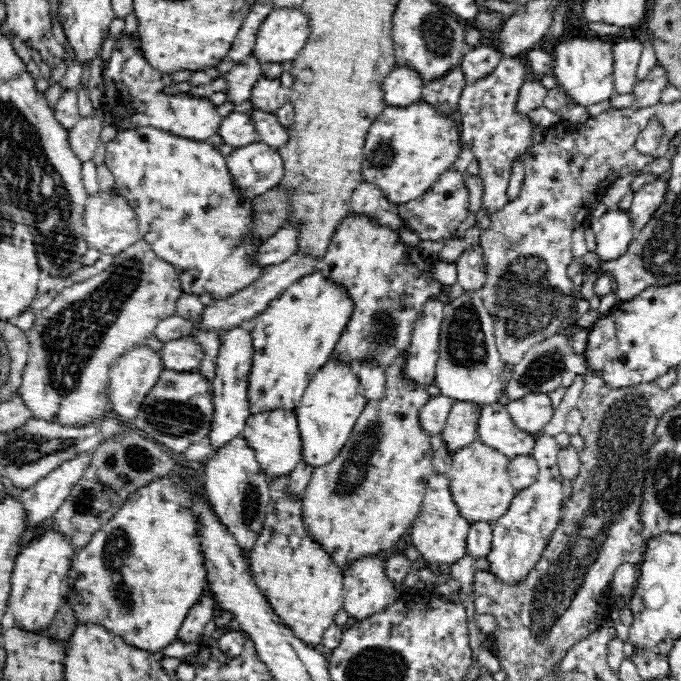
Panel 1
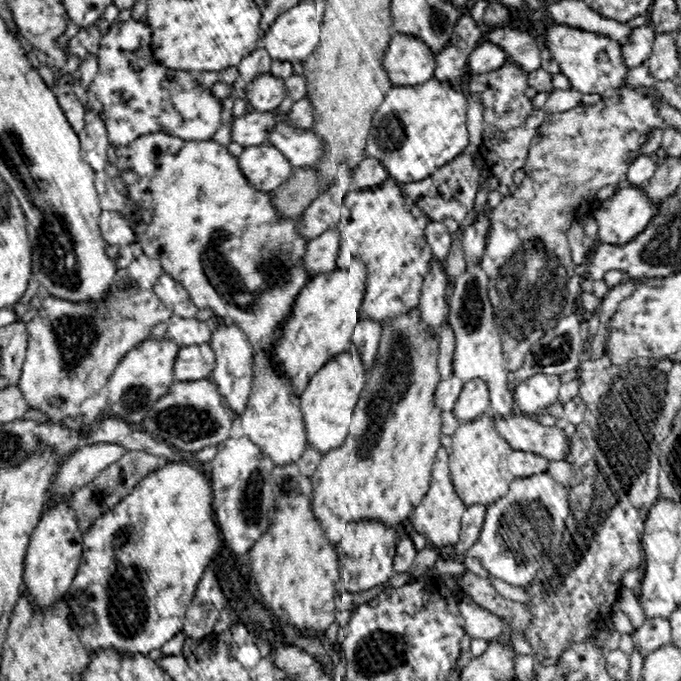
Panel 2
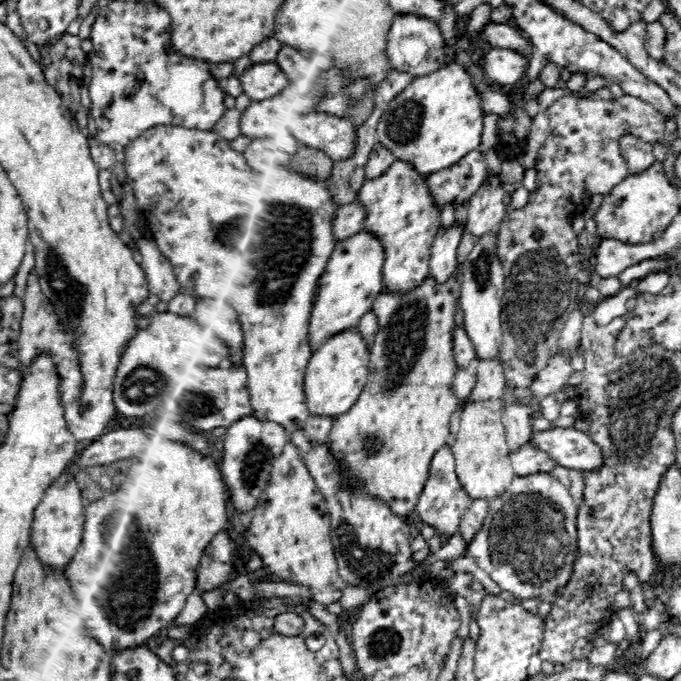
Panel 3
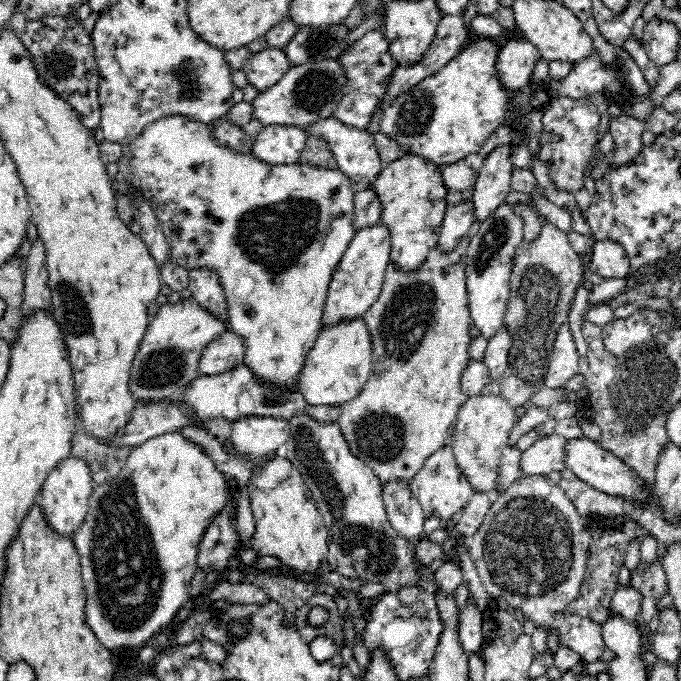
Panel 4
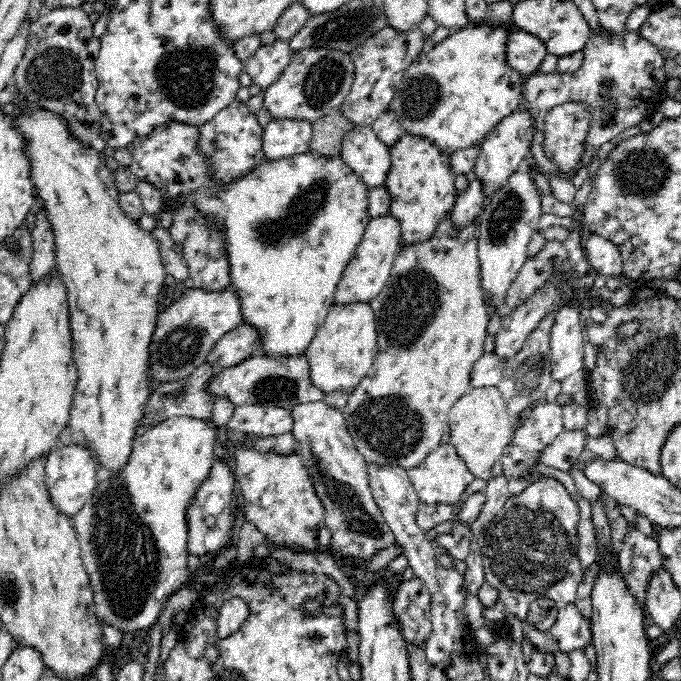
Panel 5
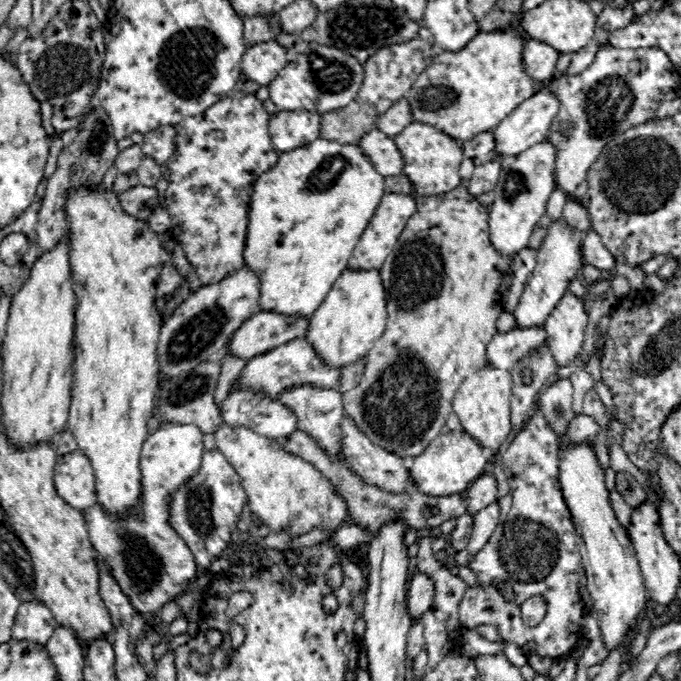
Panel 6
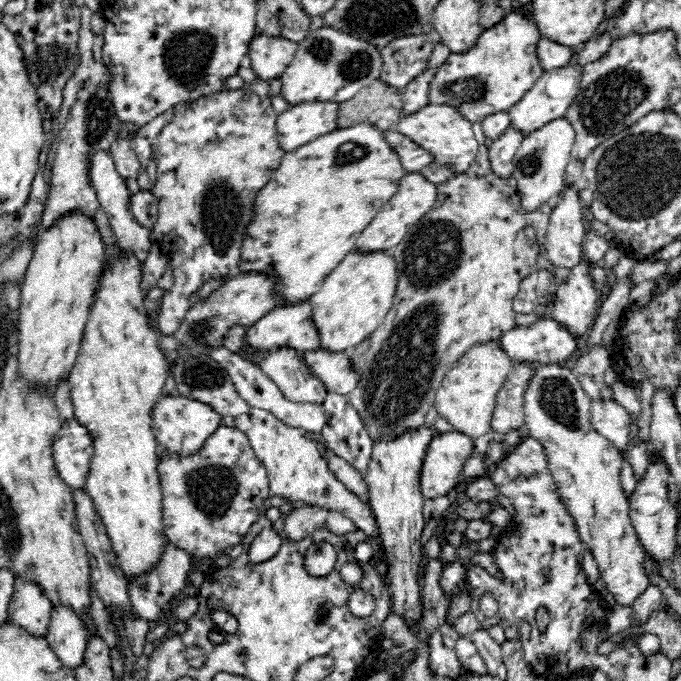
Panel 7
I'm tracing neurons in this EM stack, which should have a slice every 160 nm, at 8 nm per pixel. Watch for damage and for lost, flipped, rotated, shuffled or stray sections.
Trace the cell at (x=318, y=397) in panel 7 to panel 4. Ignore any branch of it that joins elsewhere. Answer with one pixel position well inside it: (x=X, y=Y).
(x=361, y=544)

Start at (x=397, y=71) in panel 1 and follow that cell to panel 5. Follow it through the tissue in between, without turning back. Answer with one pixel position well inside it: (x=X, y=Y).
(x=404, y=1)

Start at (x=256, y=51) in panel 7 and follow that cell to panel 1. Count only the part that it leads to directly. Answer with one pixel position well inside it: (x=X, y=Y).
(x=269, y=95)

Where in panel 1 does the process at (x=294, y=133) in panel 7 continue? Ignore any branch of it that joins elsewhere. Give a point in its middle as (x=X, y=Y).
(x=257, y=168)

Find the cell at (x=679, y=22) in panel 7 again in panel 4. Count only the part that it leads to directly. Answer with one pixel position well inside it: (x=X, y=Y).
(x=662, y=40)

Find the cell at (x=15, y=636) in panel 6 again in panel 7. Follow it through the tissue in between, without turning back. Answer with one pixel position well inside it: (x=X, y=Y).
(x=29, y=605)

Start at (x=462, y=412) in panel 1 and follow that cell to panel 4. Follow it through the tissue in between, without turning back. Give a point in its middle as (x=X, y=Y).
(x=497, y=356)

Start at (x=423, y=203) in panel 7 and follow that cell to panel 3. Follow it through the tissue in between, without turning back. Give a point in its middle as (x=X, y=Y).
(x=355, y=277)

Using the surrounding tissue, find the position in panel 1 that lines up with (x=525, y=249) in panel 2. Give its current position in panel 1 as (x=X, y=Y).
(x=525, y=256)

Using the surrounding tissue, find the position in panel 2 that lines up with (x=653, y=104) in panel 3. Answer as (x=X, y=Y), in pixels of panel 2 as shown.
(x=651, y=102)

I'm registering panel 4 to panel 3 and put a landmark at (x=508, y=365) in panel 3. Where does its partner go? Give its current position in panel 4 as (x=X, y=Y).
(x=506, y=370)

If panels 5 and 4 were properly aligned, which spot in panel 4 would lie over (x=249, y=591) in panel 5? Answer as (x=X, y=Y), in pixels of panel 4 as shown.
(x=257, y=596)

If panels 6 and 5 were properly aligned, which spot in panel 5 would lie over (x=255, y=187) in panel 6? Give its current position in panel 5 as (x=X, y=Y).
(x=252, y=193)

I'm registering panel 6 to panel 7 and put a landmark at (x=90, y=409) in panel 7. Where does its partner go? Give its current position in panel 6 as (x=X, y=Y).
(x=91, y=427)

